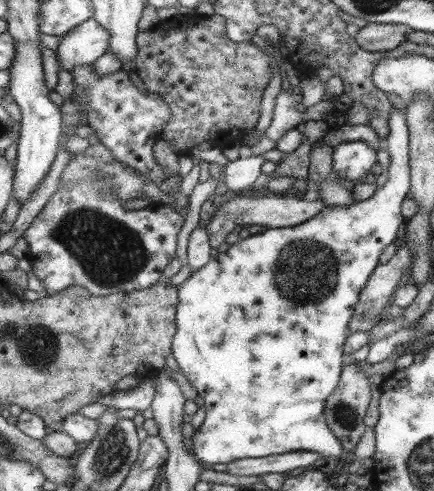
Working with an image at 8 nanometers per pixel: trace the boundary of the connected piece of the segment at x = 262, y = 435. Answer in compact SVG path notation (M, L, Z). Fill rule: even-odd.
M392 107L387 116L387 136L384 139L386 150L389 155L389 165L387 167L387 180L383 186L377 187L375 192L367 199L353 201L349 206L325 206L313 218L305 220L295 226L283 228L266 228L259 234L249 235L245 239L237 239L229 246L227 251L218 253L215 257L209 257L199 270L192 272L185 281L177 286L178 307L175 314L177 332L174 335L174 346L171 353L179 366L180 372L195 389L196 395L203 398L205 417L204 422L194 429L191 436L191 456L199 463L205 464L227 464L242 458L261 458L264 456L279 455L287 452L306 451L316 453L321 457L321 461L327 458L337 458L343 452L342 444L333 434L333 431L326 424L326 415L323 410L326 408L325 402L331 390L335 390L340 380L339 372L345 362L341 354L341 346L344 346L347 337L347 324L353 317L354 309L359 302L363 285L370 278L370 274L381 262L381 254L386 246L389 246L395 239L395 234L399 232L399 226L403 224L403 216L399 212L401 202L405 194L410 192L410 166L409 166L409 146L408 128L405 116L396 108Z

